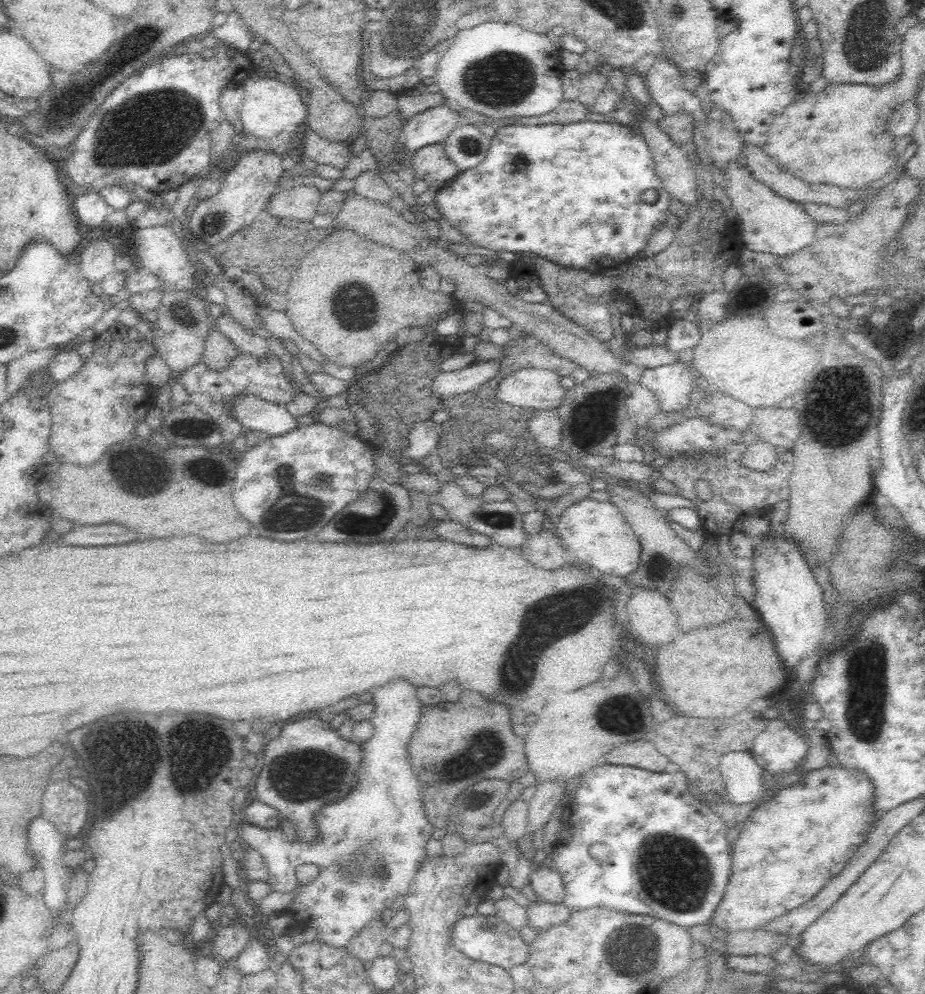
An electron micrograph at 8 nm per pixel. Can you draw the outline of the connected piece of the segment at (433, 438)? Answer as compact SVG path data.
M432 419L417 423L409 437L409 447L403 451L406 457L422 460L428 454L435 452L435 446L440 440L440 424Z

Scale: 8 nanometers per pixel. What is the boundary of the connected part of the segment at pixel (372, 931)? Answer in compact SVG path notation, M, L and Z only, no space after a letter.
M372 920L356 936L352 936L352 940L346 946L348 954L368 965L386 948L386 934L387 931L384 930L382 924L379 924L377 920Z

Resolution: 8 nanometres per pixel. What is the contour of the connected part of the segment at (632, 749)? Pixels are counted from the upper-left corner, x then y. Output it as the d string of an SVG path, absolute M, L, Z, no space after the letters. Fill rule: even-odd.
M650 738L640 740L640 742L622 744L603 758L601 765L635 766L650 772L665 772L669 764L669 760L656 751Z

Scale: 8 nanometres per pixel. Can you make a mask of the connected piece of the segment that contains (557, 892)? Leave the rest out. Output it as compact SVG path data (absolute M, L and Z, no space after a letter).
M534 867L528 885L537 900L548 904L560 904L564 900L564 883L555 869Z

